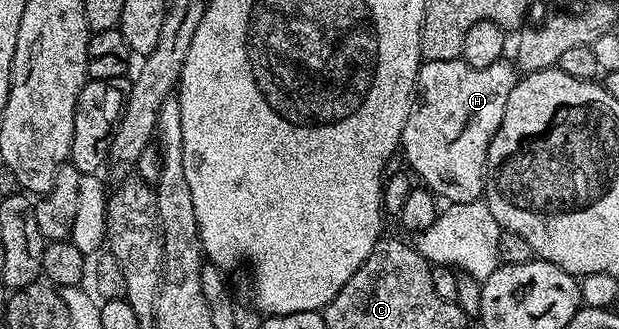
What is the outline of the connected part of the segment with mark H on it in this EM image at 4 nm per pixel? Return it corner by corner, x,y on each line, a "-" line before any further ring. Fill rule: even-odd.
462,59
423,61
420,64
417,100
412,104
409,119
405,119
401,157
403,153
404,159
407,160
406,168
416,178
419,176
423,180
420,182
444,202
464,205
470,201
478,201
484,196
489,143
501,127
501,119
505,115
505,103
509,103
509,95
513,91
516,80
517,70
507,59
484,69
474,69

